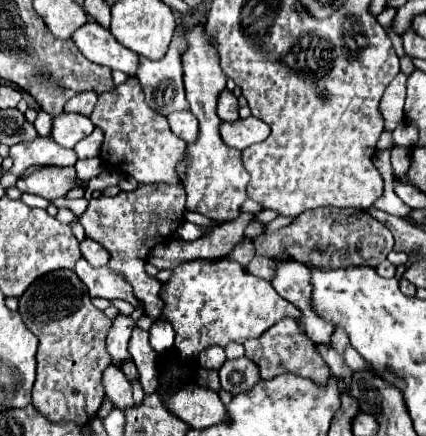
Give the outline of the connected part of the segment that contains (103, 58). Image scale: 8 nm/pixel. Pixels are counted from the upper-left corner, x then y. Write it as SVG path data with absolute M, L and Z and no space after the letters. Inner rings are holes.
M85 22L85 26L77 28L71 38L81 54L101 66L111 70L121 70L127 76L135 76L137 72L137 54L129 48L121 46L109 30L105 30L97 22Z

